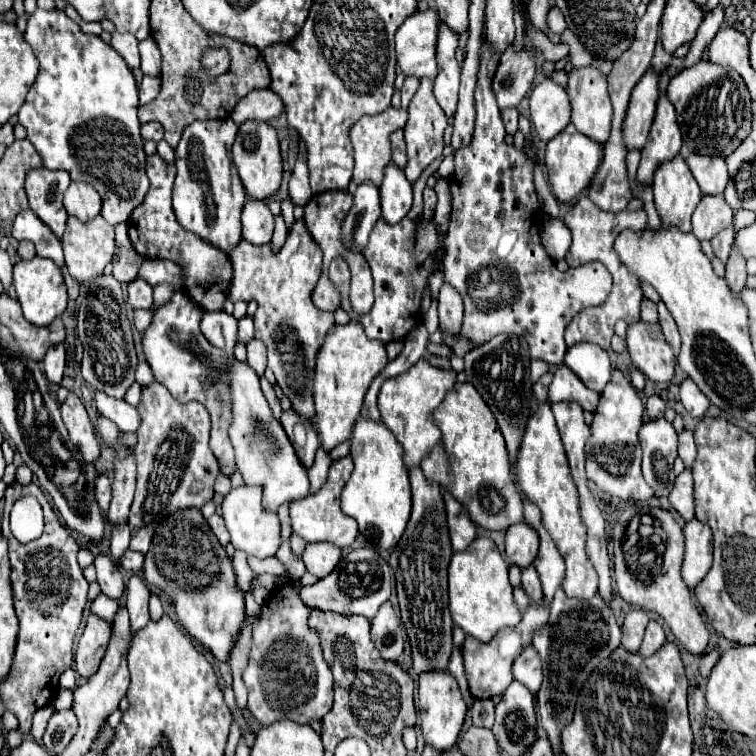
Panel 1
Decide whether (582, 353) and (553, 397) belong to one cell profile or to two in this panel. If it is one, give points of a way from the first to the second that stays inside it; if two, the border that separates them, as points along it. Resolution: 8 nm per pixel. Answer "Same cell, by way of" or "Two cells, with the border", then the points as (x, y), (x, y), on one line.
Two cells, with the border (563, 364), (566, 365), (566, 367), (569, 367), (584, 382), (584, 385), (586, 385), (586, 387), (589, 387), (591, 390), (597, 391), (599, 394)

